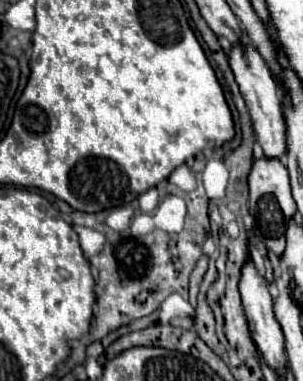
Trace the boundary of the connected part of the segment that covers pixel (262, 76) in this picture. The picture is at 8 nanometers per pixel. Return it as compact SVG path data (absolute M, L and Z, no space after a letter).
M249 43L243 49L231 49L229 65L235 73L241 95L243 95L247 107L249 107L253 127L255 127L255 133L257 133L257 141L263 149L263 155L267 159L283 159L285 151L287 151L287 127L285 127L285 117L283 117L281 93L279 93L279 87L269 73L267 63L261 59L261 55L257 55L257 49Z

